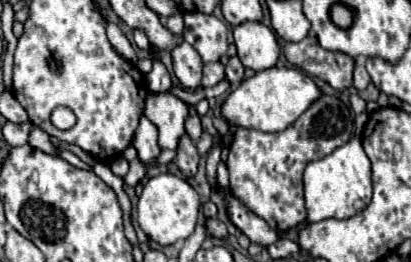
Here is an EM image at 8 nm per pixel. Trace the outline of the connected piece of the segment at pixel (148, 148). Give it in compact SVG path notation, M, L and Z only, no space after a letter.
M145 116L137 126L137 132L133 136L133 146L137 148L141 162L147 166L153 166L153 160L161 152L158 145L158 130L155 125L149 124L149 120L145 120Z

